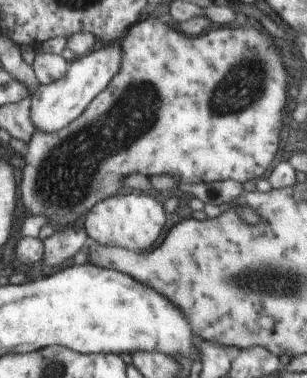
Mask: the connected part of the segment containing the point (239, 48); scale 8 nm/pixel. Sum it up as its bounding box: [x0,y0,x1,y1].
[20,17,288,229]

